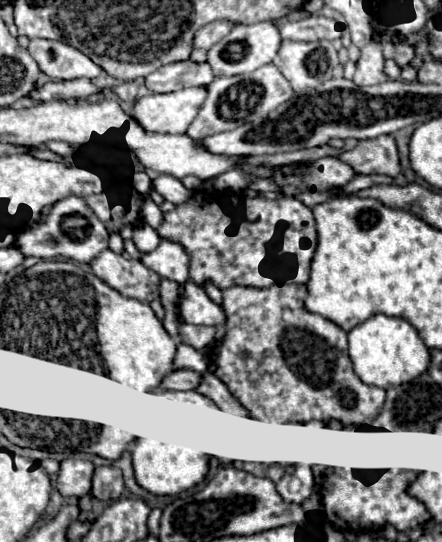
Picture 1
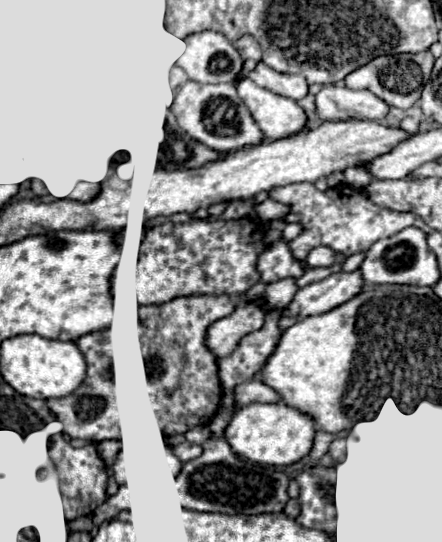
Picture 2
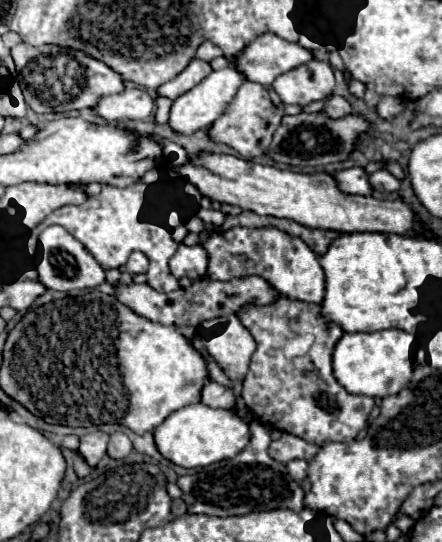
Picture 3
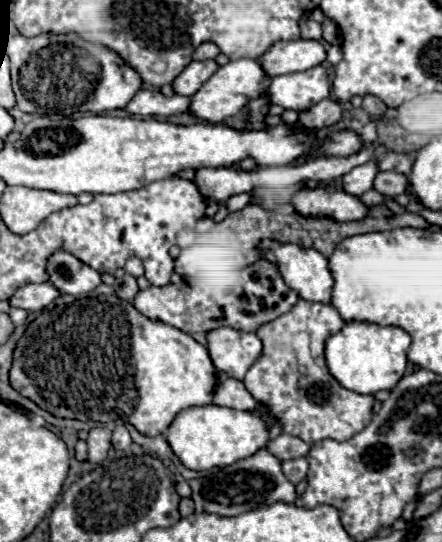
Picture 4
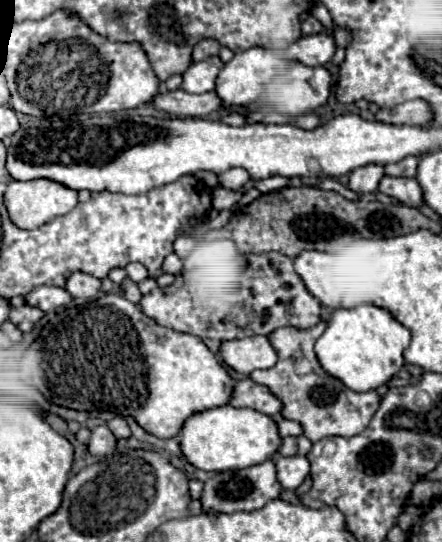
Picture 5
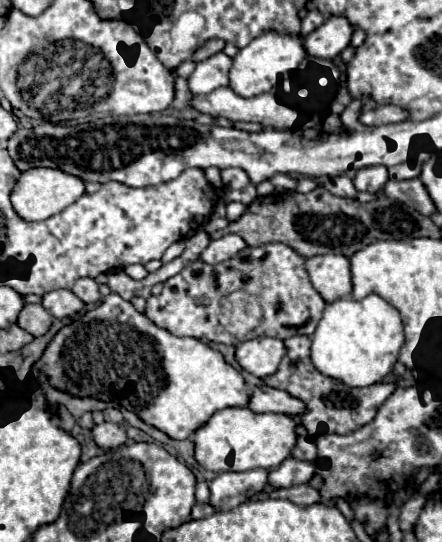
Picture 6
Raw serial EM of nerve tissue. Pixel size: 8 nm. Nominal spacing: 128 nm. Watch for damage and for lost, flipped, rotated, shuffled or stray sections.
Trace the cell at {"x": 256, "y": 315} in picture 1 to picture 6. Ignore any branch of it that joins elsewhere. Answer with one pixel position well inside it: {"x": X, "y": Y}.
{"x": 332, "y": 408}

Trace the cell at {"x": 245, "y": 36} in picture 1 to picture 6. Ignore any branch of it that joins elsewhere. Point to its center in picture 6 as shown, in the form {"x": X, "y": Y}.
{"x": 335, "y": 35}

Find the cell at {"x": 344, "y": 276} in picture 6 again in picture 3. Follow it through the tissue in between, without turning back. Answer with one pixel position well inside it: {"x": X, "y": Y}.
{"x": 291, "y": 268}

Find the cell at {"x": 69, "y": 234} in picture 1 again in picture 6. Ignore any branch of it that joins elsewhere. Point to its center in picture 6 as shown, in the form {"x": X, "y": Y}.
{"x": 87, "y": 290}

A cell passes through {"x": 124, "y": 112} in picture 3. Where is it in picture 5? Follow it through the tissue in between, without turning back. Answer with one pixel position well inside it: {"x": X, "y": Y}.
{"x": 184, "y": 105}

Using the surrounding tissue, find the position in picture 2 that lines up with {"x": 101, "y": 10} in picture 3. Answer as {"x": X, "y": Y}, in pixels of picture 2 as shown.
{"x": 350, "y": 9}

